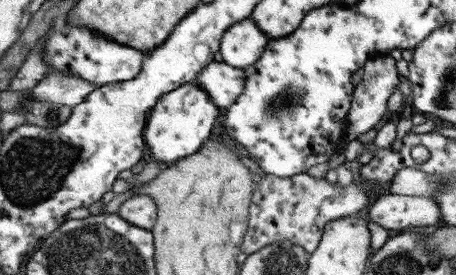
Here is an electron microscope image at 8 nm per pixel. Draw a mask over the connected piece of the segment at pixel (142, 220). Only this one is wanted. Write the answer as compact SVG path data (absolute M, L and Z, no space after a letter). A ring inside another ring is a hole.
M133 195L121 204L118 215L123 220L150 231L156 223L158 208L149 195Z

